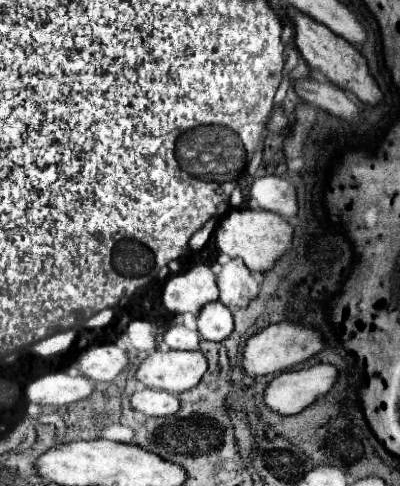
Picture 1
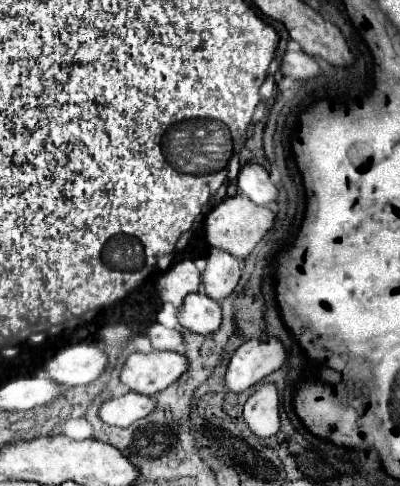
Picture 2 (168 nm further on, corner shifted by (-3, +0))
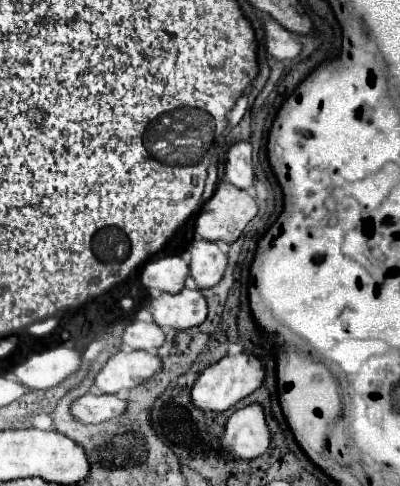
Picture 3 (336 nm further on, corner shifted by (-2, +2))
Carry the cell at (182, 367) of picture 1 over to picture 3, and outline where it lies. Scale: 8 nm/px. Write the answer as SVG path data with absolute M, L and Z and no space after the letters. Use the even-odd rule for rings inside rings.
M121 342L118 352L94 377L94 385L102 393L120 393L150 379L156 371L160 371L158 355L122 347Z

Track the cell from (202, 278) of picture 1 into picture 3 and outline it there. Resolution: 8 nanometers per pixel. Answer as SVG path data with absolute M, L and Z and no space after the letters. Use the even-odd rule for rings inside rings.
M166 255L164 257L156 256L148 260L148 263L142 267L142 273L140 273L140 283L152 291L162 291L162 293L178 293L182 287L184 287L184 277L188 273L188 263L182 261L178 255Z

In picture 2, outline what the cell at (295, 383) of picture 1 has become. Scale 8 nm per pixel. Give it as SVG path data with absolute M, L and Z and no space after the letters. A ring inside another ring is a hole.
M265 383L245 403L245 423L259 437L271 437L279 431L279 391L275 383Z

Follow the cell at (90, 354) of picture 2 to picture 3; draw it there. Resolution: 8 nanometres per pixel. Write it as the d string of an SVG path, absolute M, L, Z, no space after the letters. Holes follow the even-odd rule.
M54 347L34 353L22 363L12 367L16 379L28 389L50 389L78 371L82 355L70 347Z

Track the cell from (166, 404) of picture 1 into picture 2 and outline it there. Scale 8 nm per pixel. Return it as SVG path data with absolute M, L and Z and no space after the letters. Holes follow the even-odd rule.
M129 391L121 397L113 397L101 405L99 415L105 423L117 427L129 427L133 421L147 417L155 411L155 399L149 395L139 395L137 391Z

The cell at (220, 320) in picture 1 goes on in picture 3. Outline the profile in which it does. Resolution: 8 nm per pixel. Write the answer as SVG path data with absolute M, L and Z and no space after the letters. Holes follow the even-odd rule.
M182 289L178 293L162 293L148 301L154 323L162 329L190 329L206 319L206 299L198 289Z

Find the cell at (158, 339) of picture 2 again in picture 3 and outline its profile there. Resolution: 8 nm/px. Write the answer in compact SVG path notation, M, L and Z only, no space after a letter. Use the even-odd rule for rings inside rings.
M144 321L128 323L120 335L122 347L140 349L140 351L148 351L148 353L156 353L158 347L164 343L164 339L166 339L166 335L158 325L144 323Z

